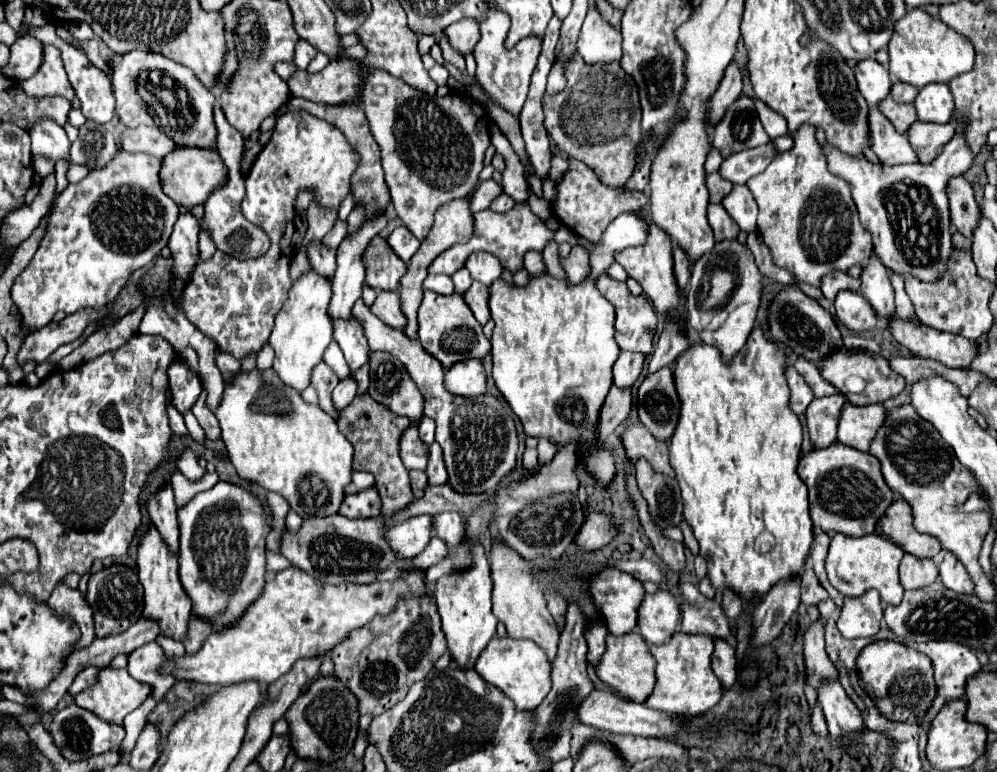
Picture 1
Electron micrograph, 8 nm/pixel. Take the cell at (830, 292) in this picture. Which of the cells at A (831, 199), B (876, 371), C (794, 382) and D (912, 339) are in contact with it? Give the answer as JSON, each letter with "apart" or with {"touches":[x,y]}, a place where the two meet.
{"A":{"touches":[830,272]},"B":"apart","C":"apart","D":"apart"}

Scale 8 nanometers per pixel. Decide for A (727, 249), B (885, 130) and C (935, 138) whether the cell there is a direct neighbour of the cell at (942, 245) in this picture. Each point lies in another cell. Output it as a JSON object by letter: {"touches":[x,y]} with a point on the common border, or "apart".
{"A":"apart","B":{"touches":[899,164]},"C":{"touches":[939,151]}}

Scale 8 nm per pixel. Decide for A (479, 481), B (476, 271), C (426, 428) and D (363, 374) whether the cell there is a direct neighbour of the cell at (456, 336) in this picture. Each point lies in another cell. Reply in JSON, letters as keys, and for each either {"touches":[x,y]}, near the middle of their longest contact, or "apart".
{"A":{"touches":[430,354]},"B":"apart","C":"apart","D":"apart"}

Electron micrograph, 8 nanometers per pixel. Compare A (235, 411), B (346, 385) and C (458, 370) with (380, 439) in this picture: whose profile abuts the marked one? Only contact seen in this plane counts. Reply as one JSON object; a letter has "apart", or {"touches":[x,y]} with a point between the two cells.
{"A":{"touches":[349,442]},"B":{"touches":[349,403]},"C":"apart"}

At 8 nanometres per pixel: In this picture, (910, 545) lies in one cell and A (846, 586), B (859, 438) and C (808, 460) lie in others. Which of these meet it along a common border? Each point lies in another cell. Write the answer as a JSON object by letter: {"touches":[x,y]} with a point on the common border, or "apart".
{"A":{"touches":[890,541]},"B":"apart","C":{"touches":[880,516]}}

